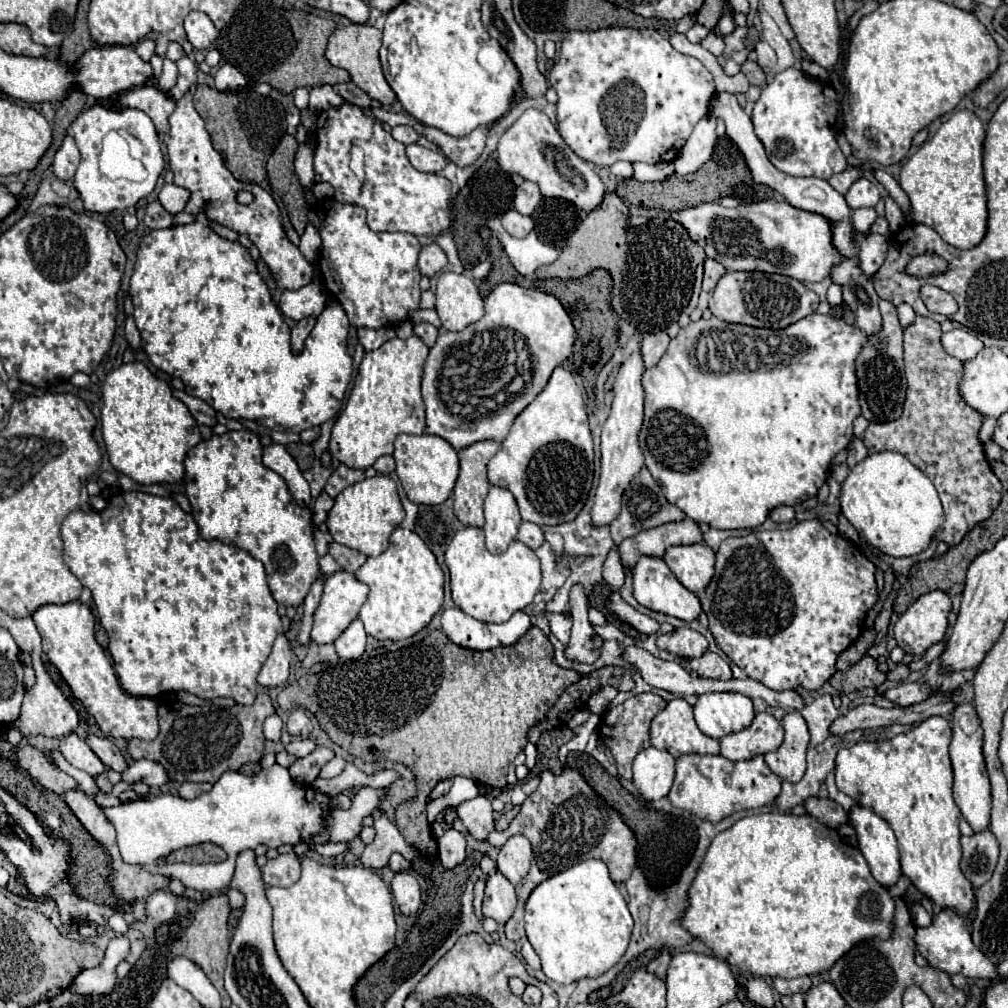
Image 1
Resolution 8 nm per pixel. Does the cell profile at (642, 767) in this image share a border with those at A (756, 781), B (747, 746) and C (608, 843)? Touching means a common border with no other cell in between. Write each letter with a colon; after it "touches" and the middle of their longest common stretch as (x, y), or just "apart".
A: touches (674, 777)
B: apart
C: apart

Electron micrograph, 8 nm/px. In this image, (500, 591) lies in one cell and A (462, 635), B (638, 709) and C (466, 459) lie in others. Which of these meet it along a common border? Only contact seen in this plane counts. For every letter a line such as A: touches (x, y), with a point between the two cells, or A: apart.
A: touches (485, 621)
B: apart
C: touches (471, 525)

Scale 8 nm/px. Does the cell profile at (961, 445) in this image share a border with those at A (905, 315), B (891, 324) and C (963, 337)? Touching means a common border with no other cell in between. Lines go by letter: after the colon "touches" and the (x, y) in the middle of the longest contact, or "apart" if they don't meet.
A: touches (911, 323)
B: touches (905, 389)
C: touches (946, 351)

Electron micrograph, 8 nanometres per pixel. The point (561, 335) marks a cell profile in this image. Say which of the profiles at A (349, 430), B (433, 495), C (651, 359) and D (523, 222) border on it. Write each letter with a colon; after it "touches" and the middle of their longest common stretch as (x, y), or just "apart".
A: touches (421, 378)
B: touches (444, 439)
C: apart
D: apart

